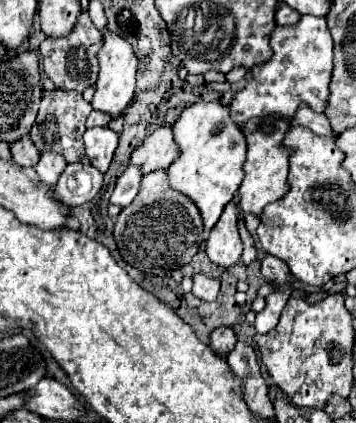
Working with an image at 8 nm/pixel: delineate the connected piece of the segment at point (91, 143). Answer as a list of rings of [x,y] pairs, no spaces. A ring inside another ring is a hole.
[[[88,128],[84,132],[84,146],[92,166],[104,174],[118,146],[118,134],[110,128]]]

